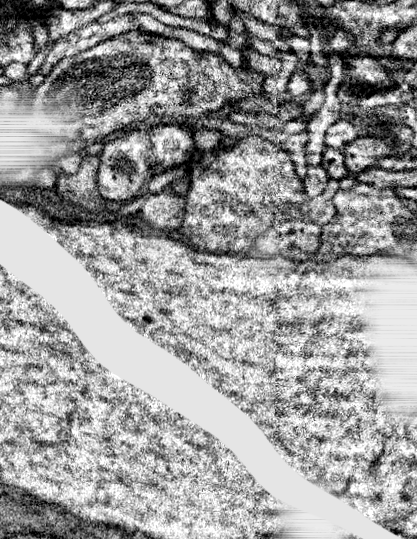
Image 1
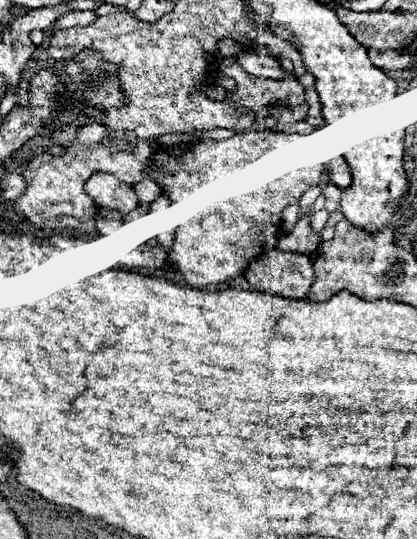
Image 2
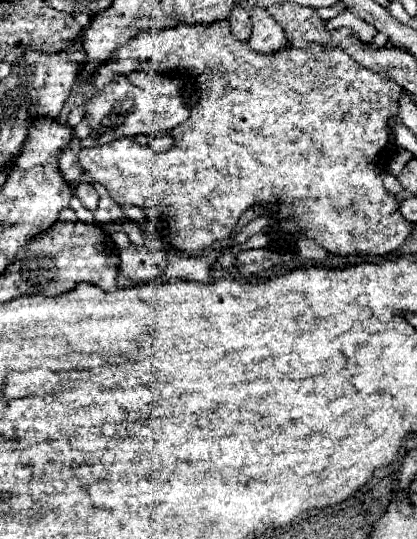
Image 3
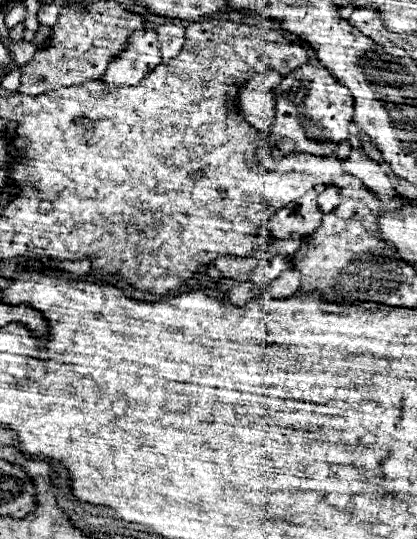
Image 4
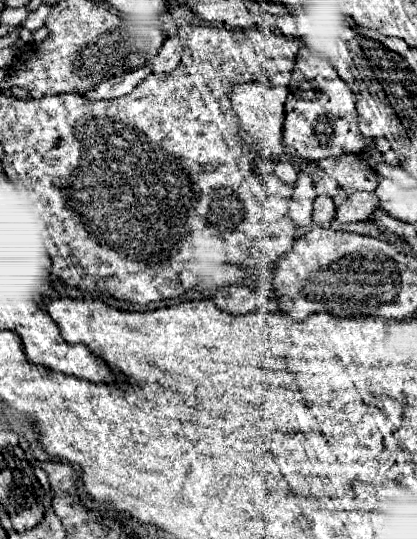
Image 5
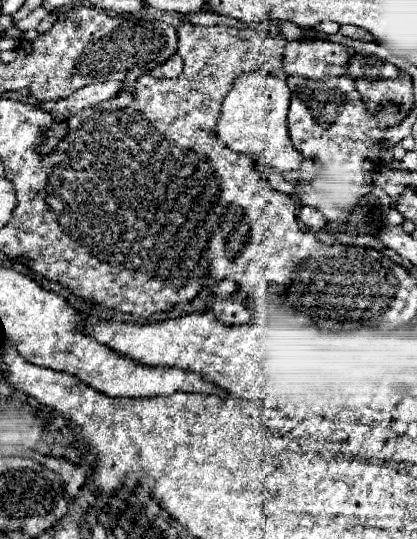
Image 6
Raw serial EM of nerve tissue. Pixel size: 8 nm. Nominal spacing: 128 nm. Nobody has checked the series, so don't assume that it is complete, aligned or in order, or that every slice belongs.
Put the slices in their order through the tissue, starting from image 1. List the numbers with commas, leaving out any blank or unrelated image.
1, 2, 3, 4, 5, 6

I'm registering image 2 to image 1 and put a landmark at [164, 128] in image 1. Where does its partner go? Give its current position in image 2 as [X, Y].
[144, 137]

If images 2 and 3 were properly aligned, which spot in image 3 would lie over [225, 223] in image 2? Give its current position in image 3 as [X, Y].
[195, 212]

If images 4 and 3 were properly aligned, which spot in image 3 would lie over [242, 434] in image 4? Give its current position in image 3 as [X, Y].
[174, 434]

